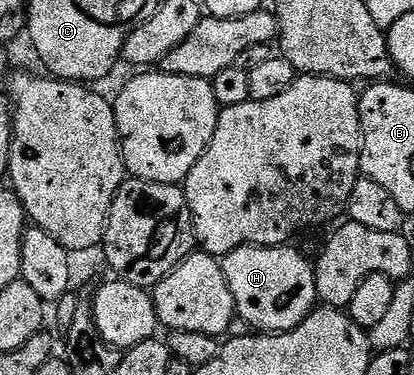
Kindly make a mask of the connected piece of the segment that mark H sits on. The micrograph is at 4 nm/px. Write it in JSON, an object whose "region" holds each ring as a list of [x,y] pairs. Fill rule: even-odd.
{"region":[[[295,245],[281,247],[238,247],[222,256],[225,281],[229,281],[229,289],[233,293],[236,312],[249,321],[252,329],[259,333],[278,333],[292,331],[317,306],[319,294],[315,284],[315,269],[312,260],[306,259]]]}

